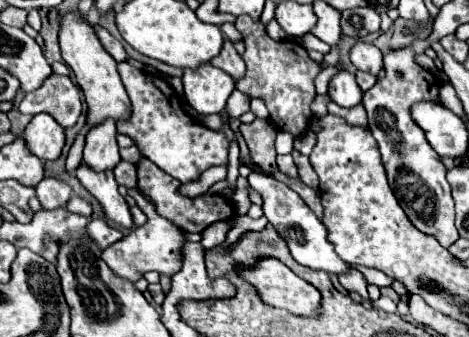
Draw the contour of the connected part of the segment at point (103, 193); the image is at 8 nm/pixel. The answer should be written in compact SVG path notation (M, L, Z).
M80 165L76 169L76 177L98 199L106 219L112 219L114 223L118 223L124 229L134 229L134 221L132 221L128 203L118 193L118 183L114 181L112 171L96 173L96 171L88 171L88 167Z

